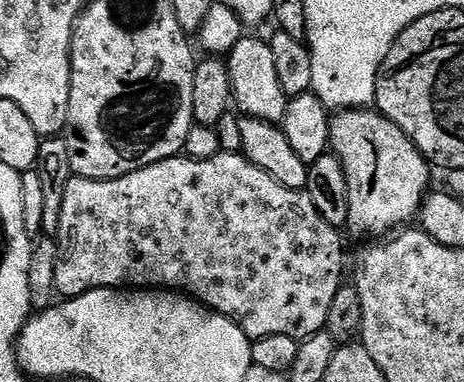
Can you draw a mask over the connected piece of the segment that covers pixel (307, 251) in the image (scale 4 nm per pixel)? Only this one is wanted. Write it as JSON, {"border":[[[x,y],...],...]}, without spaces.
{"border":[[[222,151],[211,159],[196,161],[184,155],[168,157],[162,161],[151,163],[139,171],[131,171],[119,179],[92,181],[76,175],[69,178],[67,191],[63,195],[63,211],[59,215],[59,231],[55,234],[57,243],[57,262],[55,263],[55,287],[62,298],[78,297],[90,293],[92,289],[168,289],[186,294],[195,301],[200,301],[208,309],[231,319],[248,335],[250,342],[263,339],[267,335],[287,335],[294,337],[298,343],[305,338],[322,332],[327,323],[327,315],[331,311],[331,303],[335,299],[335,291],[343,283],[341,277],[345,273],[345,245],[341,242],[342,230],[337,229],[319,211],[315,211],[315,203],[311,203],[311,195],[304,189],[283,187],[267,171],[255,167],[241,153]]]}

